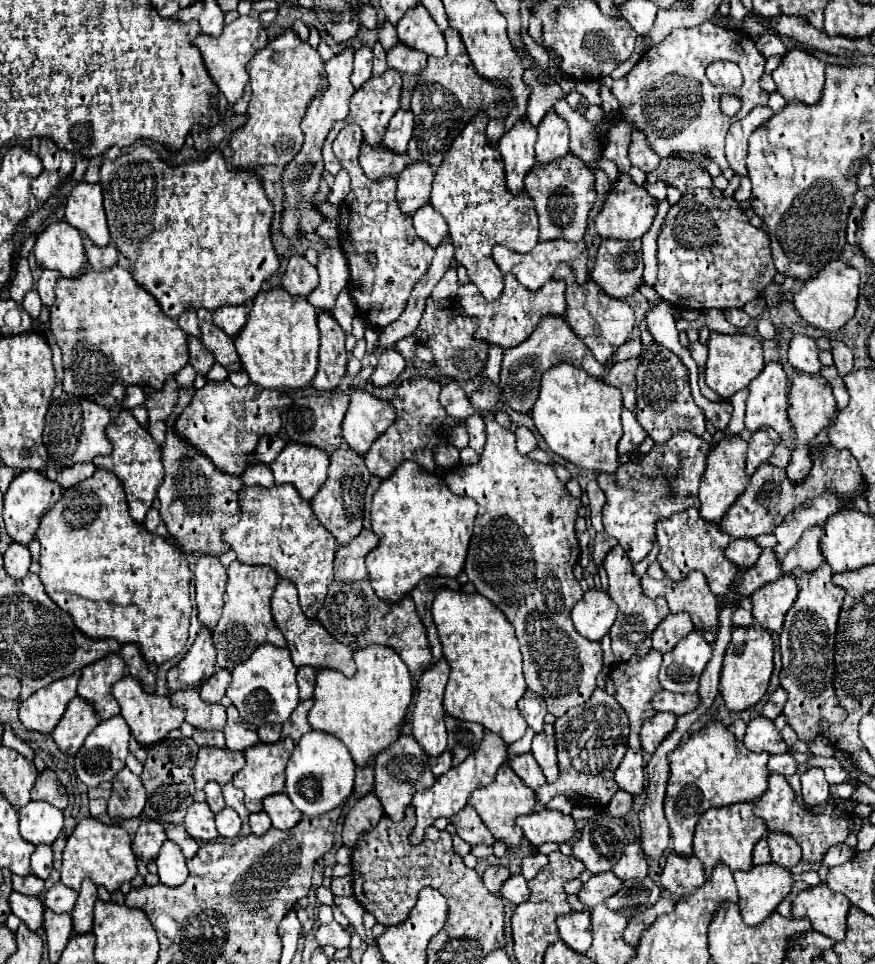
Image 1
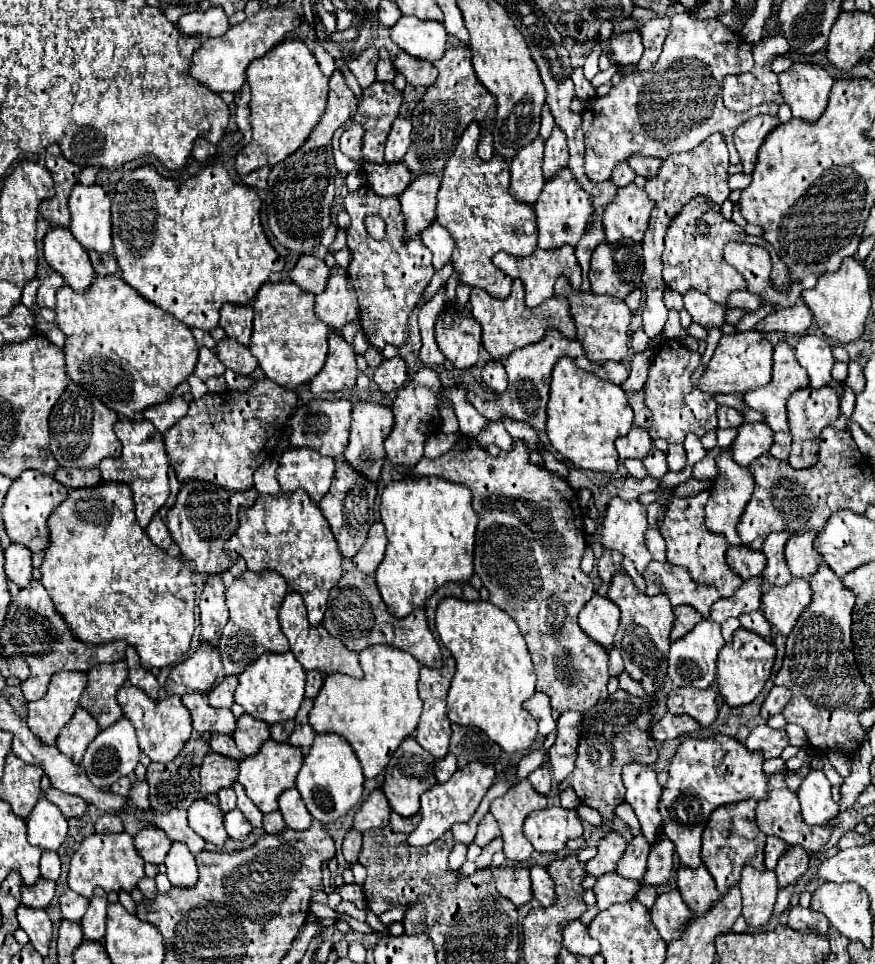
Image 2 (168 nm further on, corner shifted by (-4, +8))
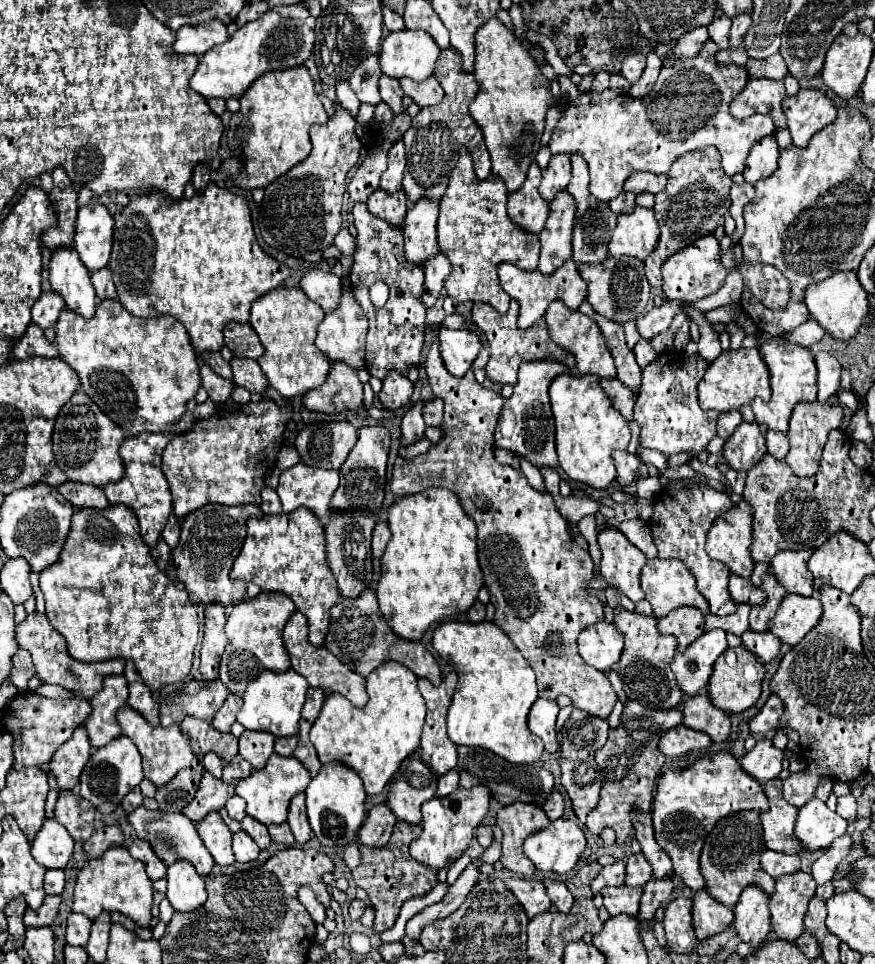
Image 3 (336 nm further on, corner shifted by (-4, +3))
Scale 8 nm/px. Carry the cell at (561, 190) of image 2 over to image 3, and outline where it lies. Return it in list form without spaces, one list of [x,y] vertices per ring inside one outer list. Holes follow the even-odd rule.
[[[562,190],[550,202],[550,214],[540,234],[540,262],[542,274],[552,274],[562,262],[572,258],[572,234],[574,234],[576,202],[568,190]]]

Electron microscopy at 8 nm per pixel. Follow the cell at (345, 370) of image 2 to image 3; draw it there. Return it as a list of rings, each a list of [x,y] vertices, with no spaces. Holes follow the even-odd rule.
[[[334,360],[326,382],[304,394],[304,406],[314,412],[354,410],[362,404],[362,384],[354,368]]]

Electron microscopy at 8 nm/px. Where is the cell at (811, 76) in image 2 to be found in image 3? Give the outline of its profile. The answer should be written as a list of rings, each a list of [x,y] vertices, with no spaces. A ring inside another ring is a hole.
[[[800,88],[796,96],[786,96],[782,110],[788,118],[794,146],[806,146],[818,130],[836,118],[834,102],[818,88]]]

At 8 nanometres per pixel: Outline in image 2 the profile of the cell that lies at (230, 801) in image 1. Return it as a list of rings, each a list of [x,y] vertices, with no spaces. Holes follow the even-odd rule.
[[[234,785],[232,787],[234,791],[236,791],[236,795],[238,795],[238,809],[244,813],[244,817],[252,823],[252,827],[256,827],[256,829],[260,829],[262,827],[262,811],[246,797],[246,793],[242,791],[242,785]]]

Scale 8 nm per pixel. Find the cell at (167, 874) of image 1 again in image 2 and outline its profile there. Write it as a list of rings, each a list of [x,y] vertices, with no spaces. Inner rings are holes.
[[[172,843],[166,855],[166,875],[174,887],[194,887],[198,881],[198,869],[194,855],[182,843]]]

